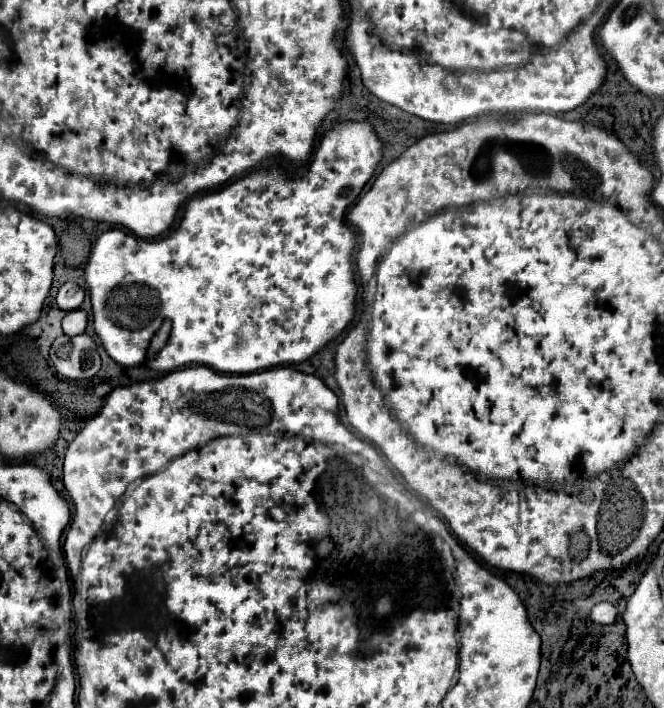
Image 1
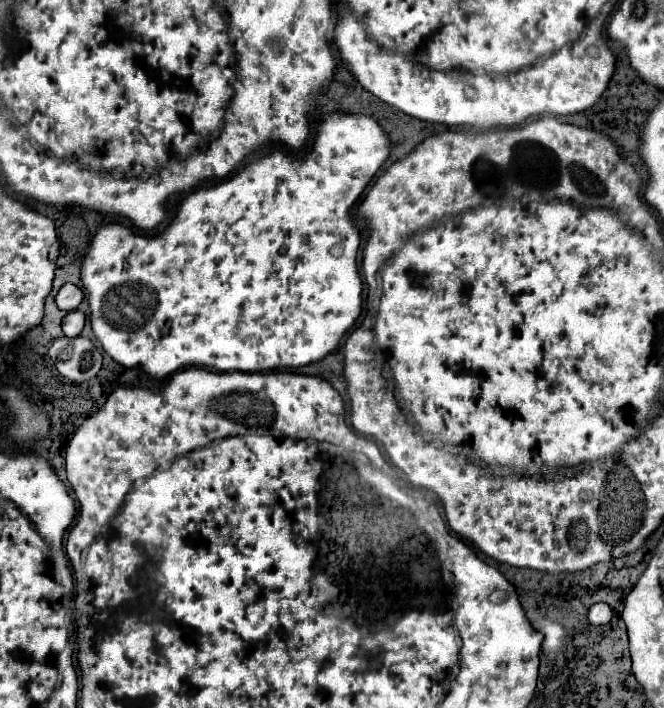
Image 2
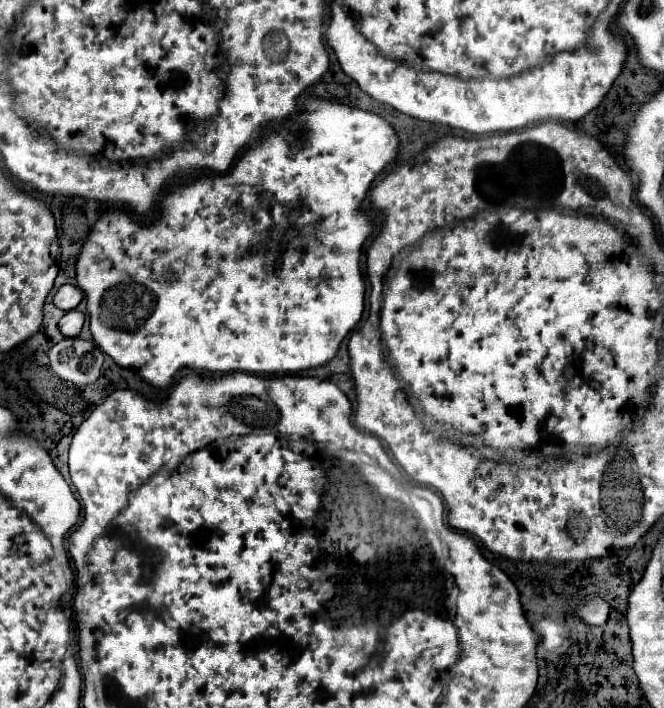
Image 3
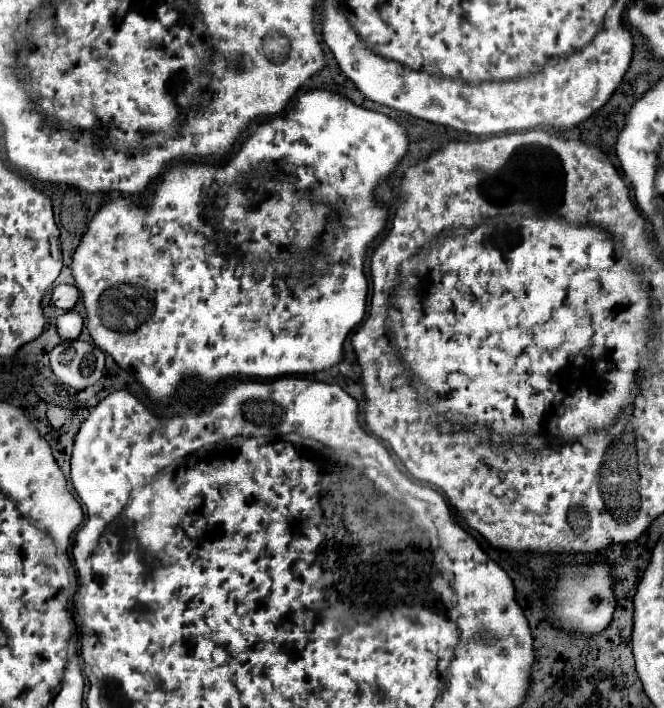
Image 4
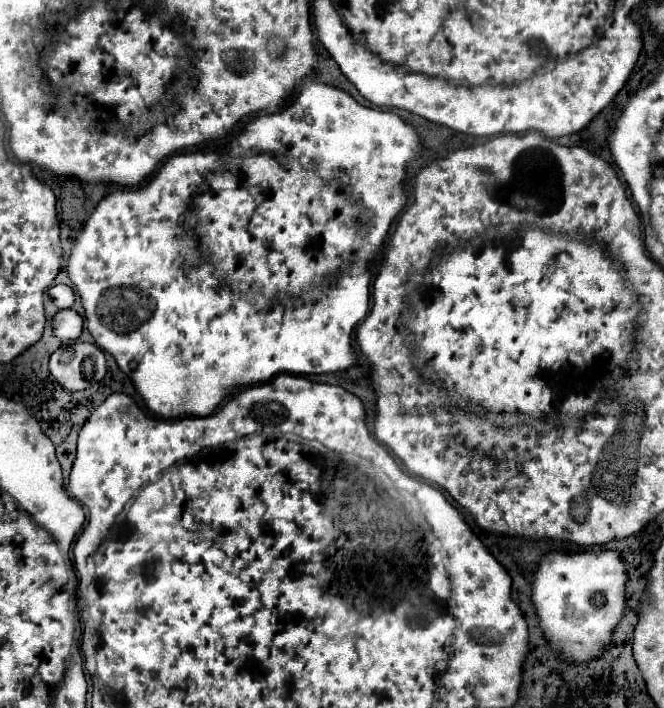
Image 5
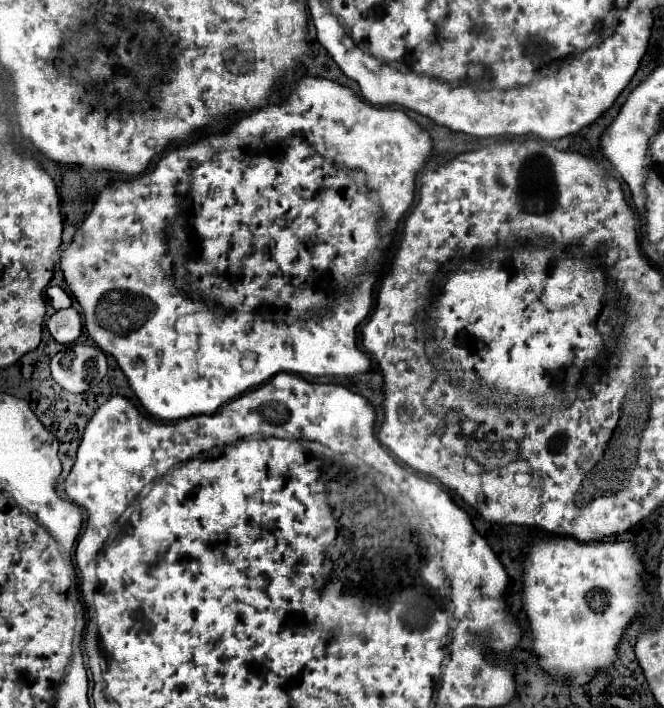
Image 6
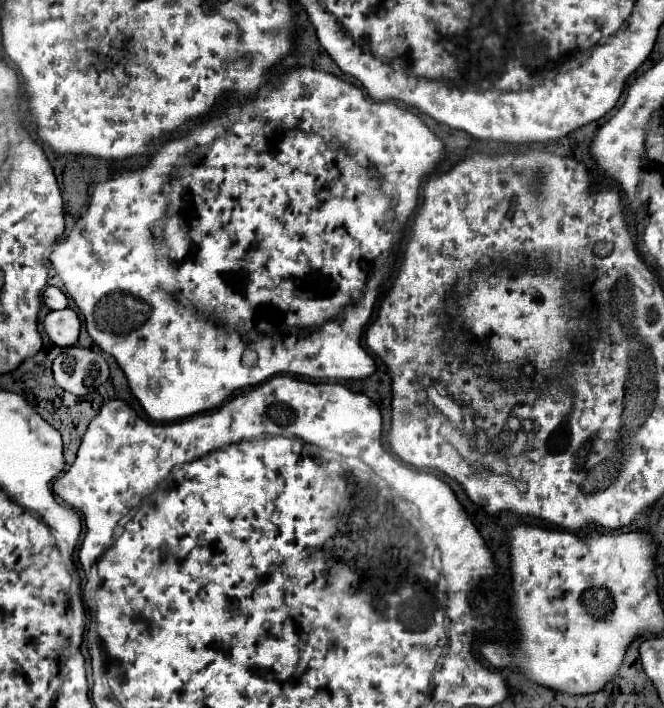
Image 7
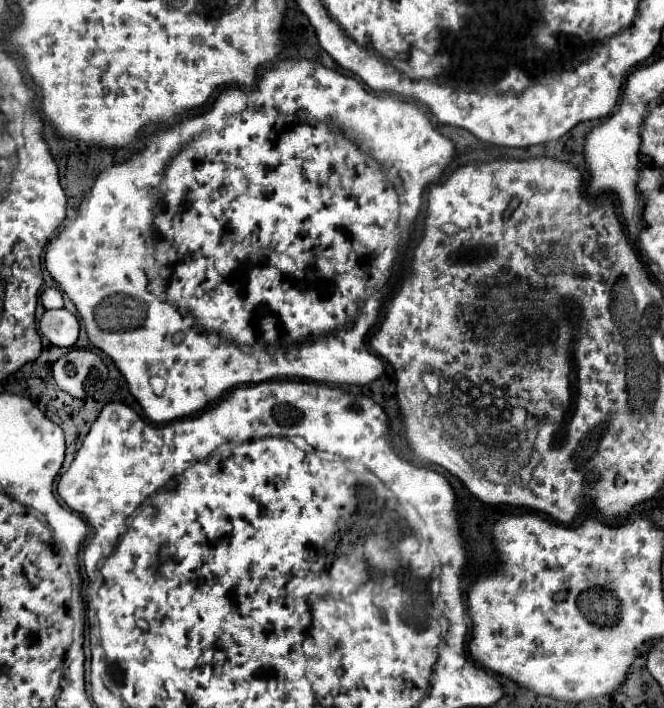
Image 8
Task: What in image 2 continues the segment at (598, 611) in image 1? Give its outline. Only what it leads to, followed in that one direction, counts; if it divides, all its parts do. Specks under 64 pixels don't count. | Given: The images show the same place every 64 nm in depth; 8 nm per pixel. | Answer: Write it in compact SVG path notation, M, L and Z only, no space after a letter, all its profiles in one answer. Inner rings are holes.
M594 604L588 608L590 624L608 624L612 618L612 610L608 604Z

